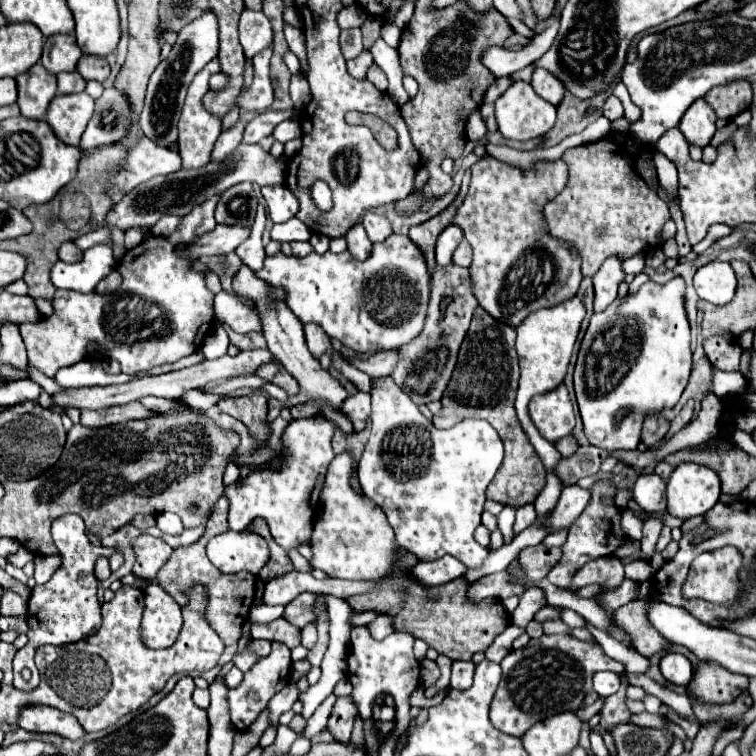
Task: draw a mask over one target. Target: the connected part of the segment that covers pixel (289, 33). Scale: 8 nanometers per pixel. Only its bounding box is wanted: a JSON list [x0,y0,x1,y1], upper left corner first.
[284,24,308,72]

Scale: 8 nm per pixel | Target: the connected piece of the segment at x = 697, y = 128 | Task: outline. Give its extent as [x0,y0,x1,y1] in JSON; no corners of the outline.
[678,98,716,148]

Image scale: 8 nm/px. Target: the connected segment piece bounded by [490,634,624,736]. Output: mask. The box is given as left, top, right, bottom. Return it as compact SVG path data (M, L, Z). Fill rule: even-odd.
M544 634L538 640L530 640L528 646L524 648L524 652L522 652L522 648L510 650L508 656L500 662L500 666L502 666L502 680L494 694L494 700L490 704L490 720L498 730L512 734L512 736L522 736L532 724L536 724L548 716L554 716L554 714L560 714L566 710L570 710L570 712L578 710L582 706L584 696L588 692L592 692L592 676L596 672L600 672L600 670L610 670L616 674L624 672L624 666L620 662L614 662L612 658L608 658L600 646L582 642L568 634L554 634L554 636Z

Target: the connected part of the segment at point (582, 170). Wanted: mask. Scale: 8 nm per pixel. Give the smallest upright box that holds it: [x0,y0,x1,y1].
[542,132,670,276]

